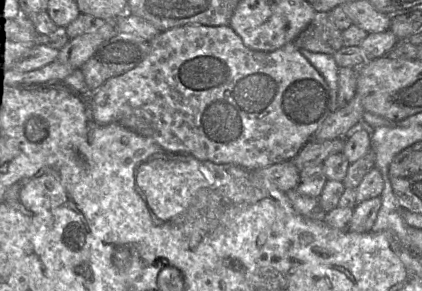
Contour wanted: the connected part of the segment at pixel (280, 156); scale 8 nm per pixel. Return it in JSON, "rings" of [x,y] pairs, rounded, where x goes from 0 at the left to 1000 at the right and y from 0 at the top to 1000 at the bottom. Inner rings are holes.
{"rings":[[[441,82],[379,110],[355,141],[355,175],[327,223],[287,258],[256,271],[235,306],[213,323],[213,388],[220,412],[237,430],[280,423],[310,450],[363,478],[393,519],[448,529],[469,550],[509,564],[552,564],[585,584],[628,577],[645,564],[692,550],[765,416],[789,388],[789,344],[777,289],[694,144],[649,175],[597,172],[578,155],[571,131],[540,86]]]}

